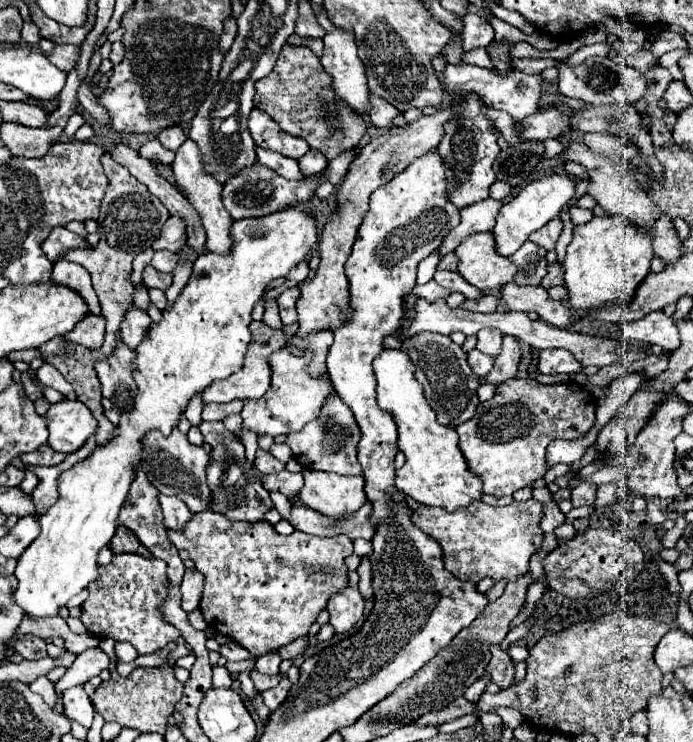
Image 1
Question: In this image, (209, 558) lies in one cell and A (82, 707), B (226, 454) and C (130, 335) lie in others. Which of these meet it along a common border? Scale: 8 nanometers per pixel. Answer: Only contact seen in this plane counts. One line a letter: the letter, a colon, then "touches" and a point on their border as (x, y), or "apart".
A: apart
B: touches (232, 520)
C: apart

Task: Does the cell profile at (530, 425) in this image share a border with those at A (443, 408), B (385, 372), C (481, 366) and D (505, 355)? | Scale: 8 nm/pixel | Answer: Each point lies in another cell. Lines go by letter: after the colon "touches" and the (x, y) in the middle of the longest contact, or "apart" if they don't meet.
A: touches (470, 418)
B: touches (466, 461)
C: apart
D: touches (506, 380)

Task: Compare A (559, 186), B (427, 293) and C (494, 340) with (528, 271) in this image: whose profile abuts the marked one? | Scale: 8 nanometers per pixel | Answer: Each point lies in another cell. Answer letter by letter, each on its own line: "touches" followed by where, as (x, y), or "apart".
A: touches (519, 247)
B: apart
C: apart

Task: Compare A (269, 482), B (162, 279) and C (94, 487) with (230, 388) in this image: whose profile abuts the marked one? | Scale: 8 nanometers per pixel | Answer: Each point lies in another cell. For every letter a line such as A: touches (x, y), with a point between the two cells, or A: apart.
A: apart
B: apart
C: touches (241, 363)

